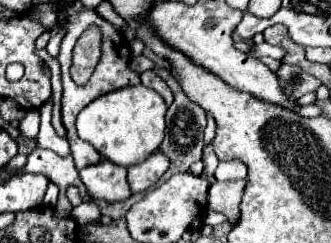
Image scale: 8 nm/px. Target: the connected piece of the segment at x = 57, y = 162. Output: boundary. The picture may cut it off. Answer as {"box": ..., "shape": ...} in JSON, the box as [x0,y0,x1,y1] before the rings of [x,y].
{"box":[18,148,92,212],"shape":[[[36,148],[36,150],[32,150],[32,152],[28,154],[28,162],[26,162],[26,166],[24,166],[18,174],[24,174],[24,172],[26,172],[26,174],[42,174],[42,176],[46,176],[48,180],[52,180],[52,182],[58,186],[59,196],[57,209],[59,212],[61,212],[62,199],[66,198],[66,188],[72,186],[72,184],[76,184],[76,186],[80,188],[82,198],[84,198],[86,202],[92,200],[92,198],[88,196],[86,188],[82,186],[82,180],[80,180],[80,176],[78,176],[78,170],[76,170],[76,166],[74,166],[72,156],[62,158],[62,156],[54,154],[52,150]]]}

